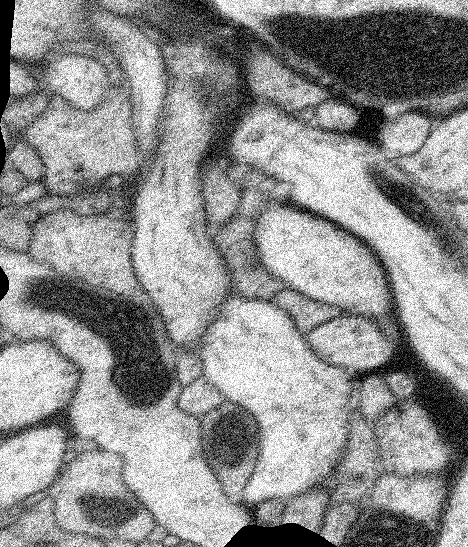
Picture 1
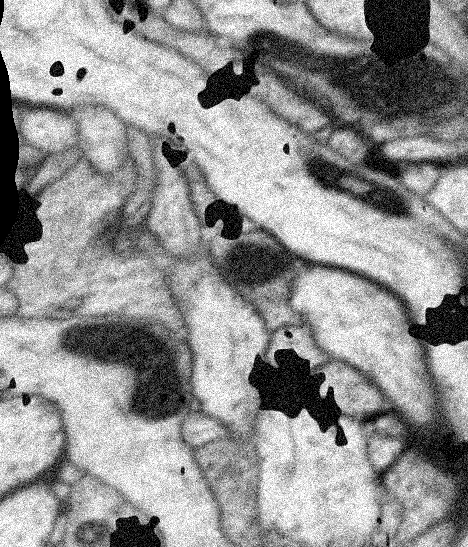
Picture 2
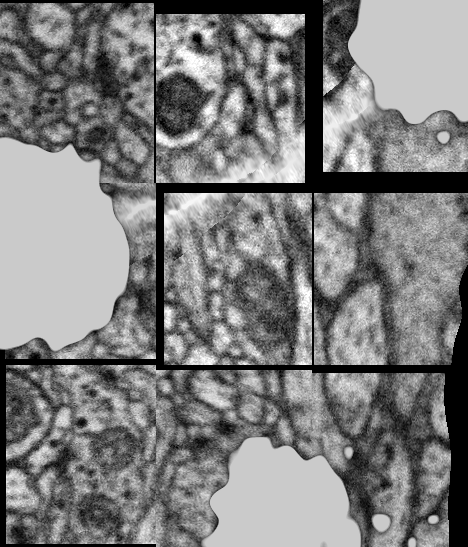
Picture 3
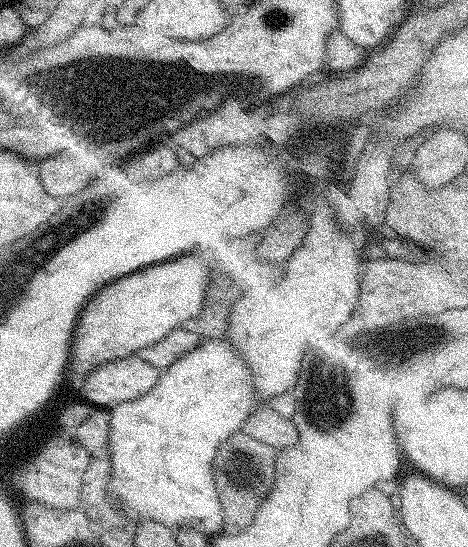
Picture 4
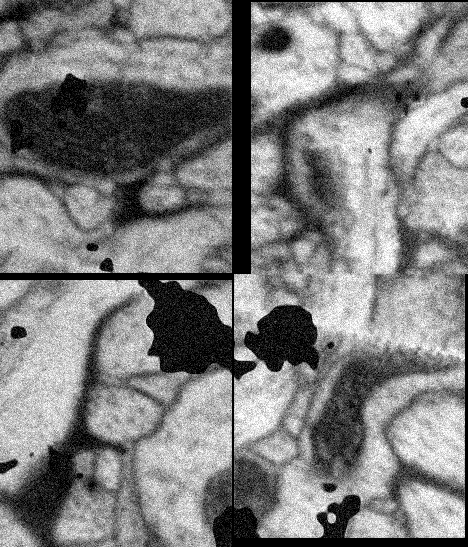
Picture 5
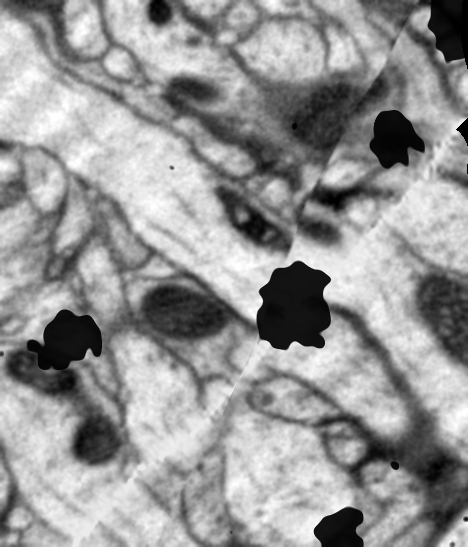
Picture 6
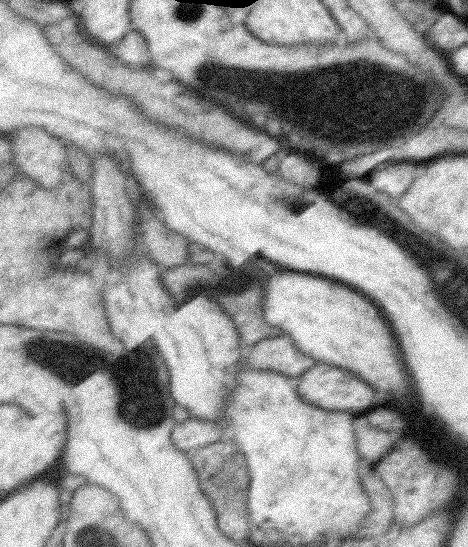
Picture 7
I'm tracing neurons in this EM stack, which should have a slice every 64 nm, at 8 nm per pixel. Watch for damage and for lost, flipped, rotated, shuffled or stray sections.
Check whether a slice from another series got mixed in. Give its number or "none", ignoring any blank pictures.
3

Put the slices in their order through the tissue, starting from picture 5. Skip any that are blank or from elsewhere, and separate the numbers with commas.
5, 1, 4, 7, 2, 6

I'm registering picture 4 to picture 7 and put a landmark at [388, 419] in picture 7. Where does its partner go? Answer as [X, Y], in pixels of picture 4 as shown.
[79, 414]

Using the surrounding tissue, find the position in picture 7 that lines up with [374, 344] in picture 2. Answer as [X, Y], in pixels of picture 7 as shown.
[354, 347]

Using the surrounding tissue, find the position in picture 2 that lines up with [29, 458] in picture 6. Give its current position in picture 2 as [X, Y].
[81, 416]

